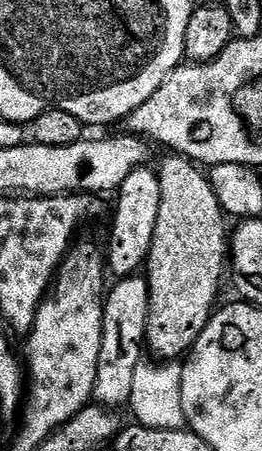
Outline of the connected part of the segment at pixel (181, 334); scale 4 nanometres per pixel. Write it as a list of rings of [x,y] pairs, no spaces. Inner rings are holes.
[[[167,155],[157,165],[157,172],[161,183],[161,212],[157,214],[157,231],[153,231],[153,247],[145,266],[149,287],[145,345],[150,356],[151,353],[155,356],[152,358],[171,363],[191,352],[201,331],[205,331],[205,327],[211,322],[216,308],[215,292],[219,289],[219,276],[225,273],[229,261],[229,221],[217,203],[217,195],[213,195],[207,173],[196,162],[182,155]]]

